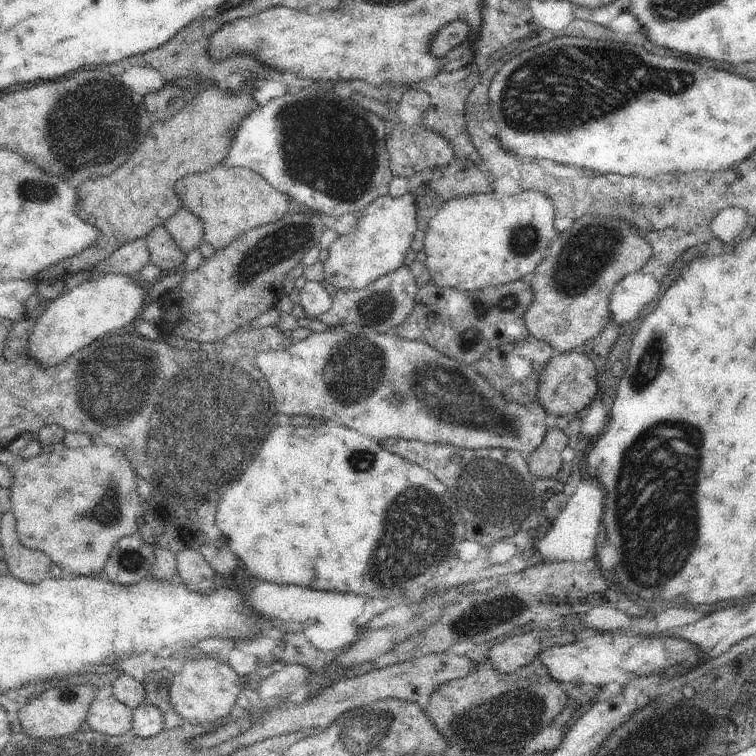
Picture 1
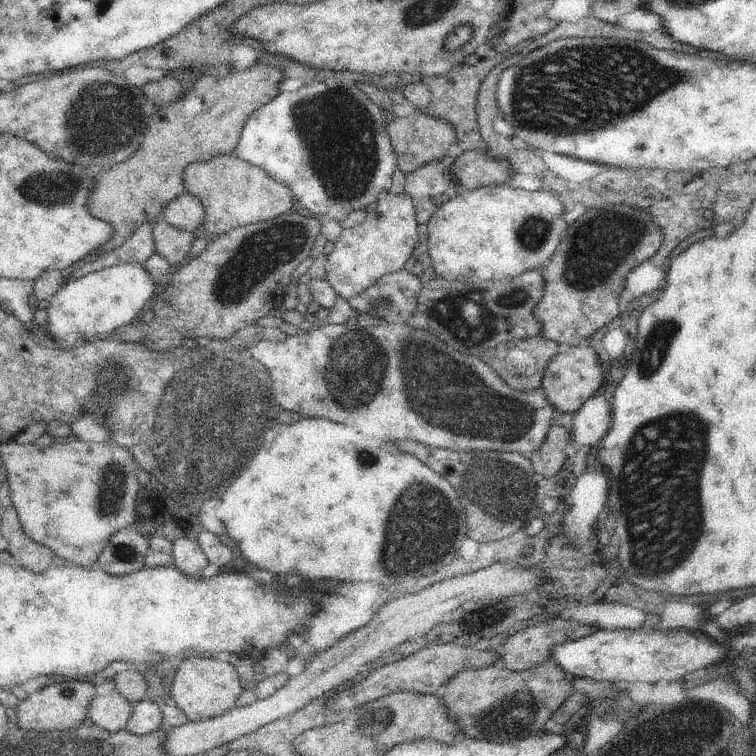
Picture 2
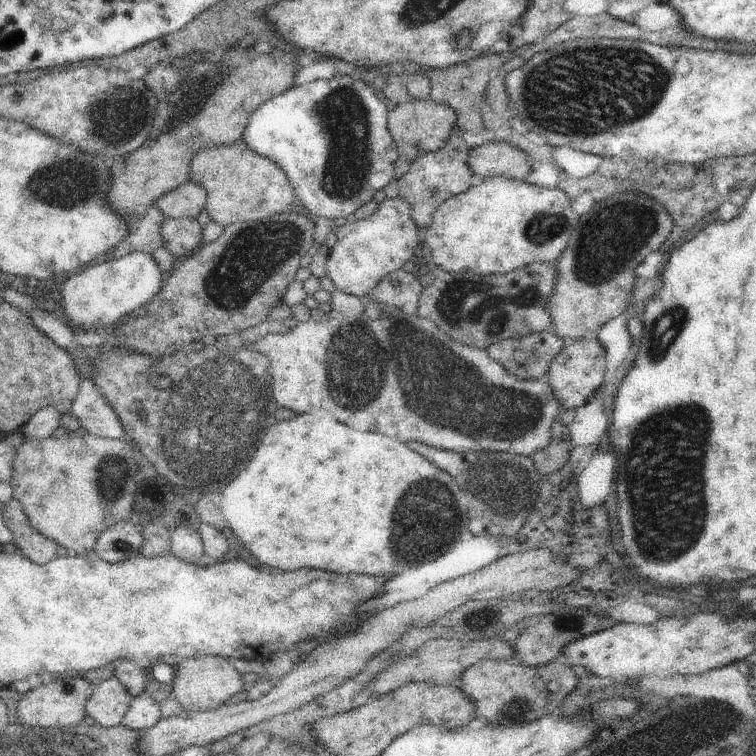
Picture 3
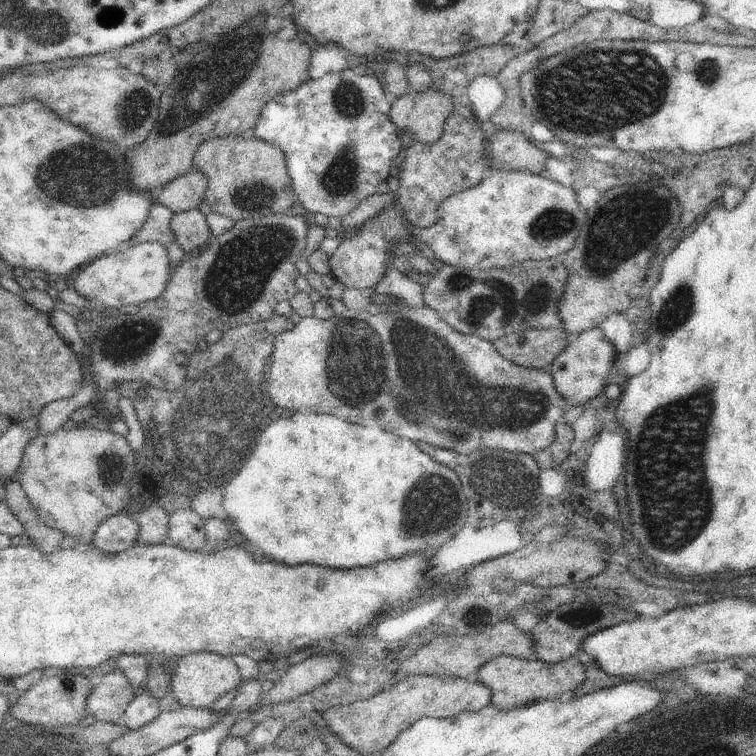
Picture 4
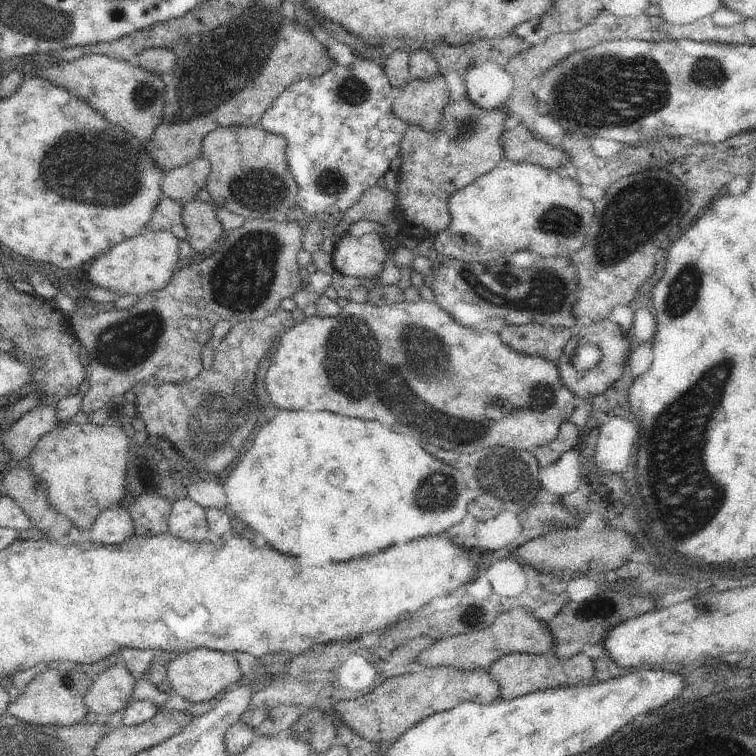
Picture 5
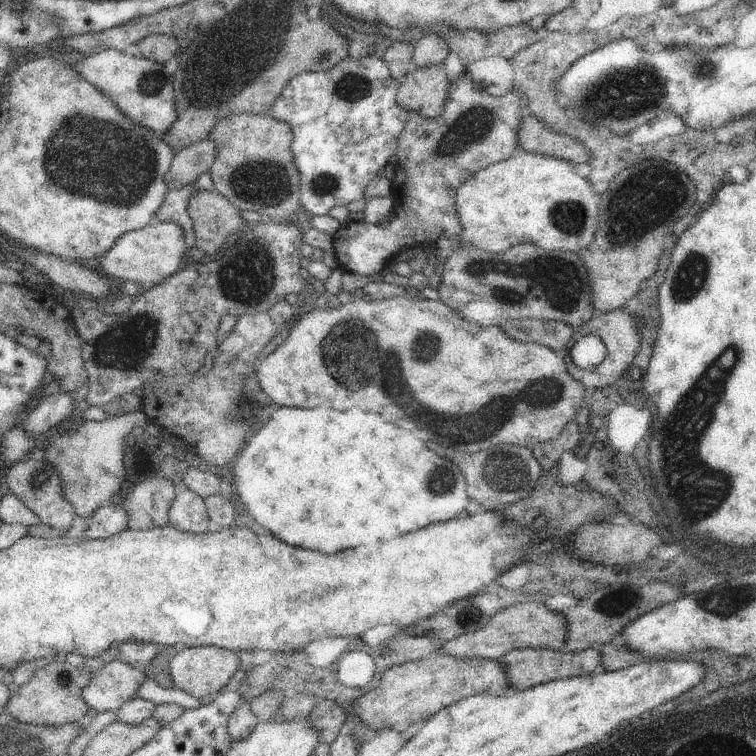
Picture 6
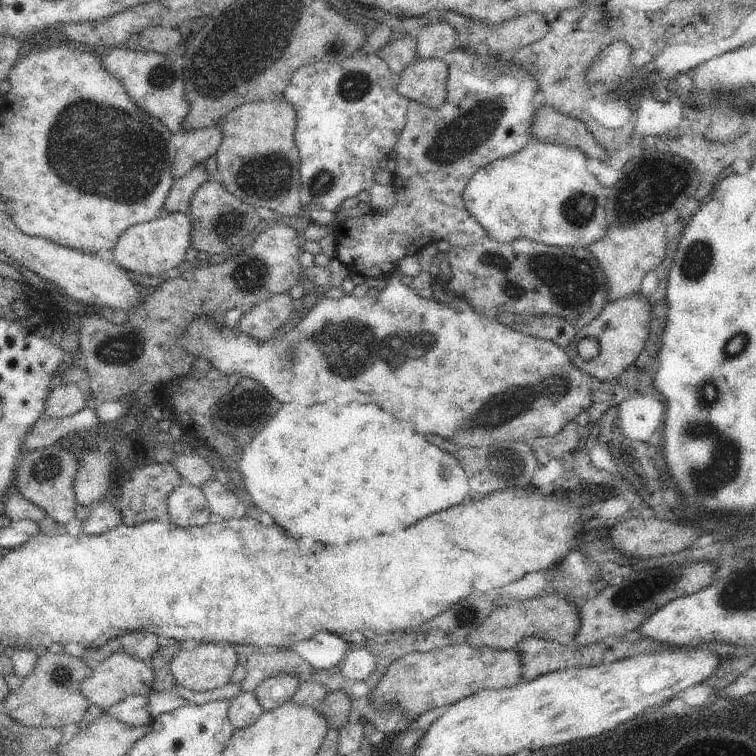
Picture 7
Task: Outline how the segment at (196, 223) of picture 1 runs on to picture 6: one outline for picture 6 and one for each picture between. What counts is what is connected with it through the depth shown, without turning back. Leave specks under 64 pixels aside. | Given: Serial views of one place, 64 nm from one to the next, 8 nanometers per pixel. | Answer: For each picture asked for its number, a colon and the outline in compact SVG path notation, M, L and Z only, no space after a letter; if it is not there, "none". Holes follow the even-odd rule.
2: M183 192L161 210L161 220L187 232L195 232L205 220L205 210L199 196Z
3: M187 180L183 186L167 192L163 198L155 202L157 208L163 210L165 218L183 220L183 218L197 218L201 210L205 210L207 192L199 182Z
4: M191 168L183 176L171 180L167 186L161 186L163 190L155 198L157 204L167 206L175 214L195 210L197 204L205 198L207 190L207 178L199 168Z
5: M199 150L195 160L187 162L185 166L169 170L159 184L161 200L173 198L173 200L179 200L183 206L187 206L197 196L197 190L207 186L209 166L211 166L209 160Z
6: M211 132L207 138L179 150L173 156L173 162L163 178L167 184L167 190L177 190L187 184L193 184L205 170L211 168L213 160L217 156L217 144L211 138Z

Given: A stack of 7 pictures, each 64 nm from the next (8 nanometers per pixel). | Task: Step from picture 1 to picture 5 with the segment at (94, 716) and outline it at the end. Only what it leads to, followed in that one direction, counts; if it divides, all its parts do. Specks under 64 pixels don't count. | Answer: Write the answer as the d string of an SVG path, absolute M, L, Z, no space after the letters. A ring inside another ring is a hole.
M115 662L93 678L93 684L89 686L83 702L89 712L97 714L97 718L105 718L115 710L127 708L125 702L133 694L135 682L135 676L131 676L131 672L123 664Z

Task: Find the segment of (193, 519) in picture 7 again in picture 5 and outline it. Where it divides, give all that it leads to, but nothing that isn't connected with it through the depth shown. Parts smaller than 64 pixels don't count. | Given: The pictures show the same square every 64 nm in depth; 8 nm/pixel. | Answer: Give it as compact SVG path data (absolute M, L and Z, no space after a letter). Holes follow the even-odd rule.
M177 498L169 512L169 532L181 540L203 542L209 538L209 528L205 522L205 508L201 508L191 498Z

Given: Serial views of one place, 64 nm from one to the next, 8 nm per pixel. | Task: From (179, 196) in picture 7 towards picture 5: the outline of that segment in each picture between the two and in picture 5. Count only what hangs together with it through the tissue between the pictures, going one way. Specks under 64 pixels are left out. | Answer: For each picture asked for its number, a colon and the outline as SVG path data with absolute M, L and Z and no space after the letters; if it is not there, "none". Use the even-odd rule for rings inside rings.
5: M165 198L157 204L157 208L151 214L151 220L145 226L151 232L165 232L169 230L175 234L181 242L187 240L187 226L183 222L183 204L173 198Z
6: M193 184L167 192L163 204L155 214L155 222L179 222L179 226L185 232L185 256L189 256L191 248L195 248L195 232L193 232L191 218L187 214L187 206L193 194L195 194Z

